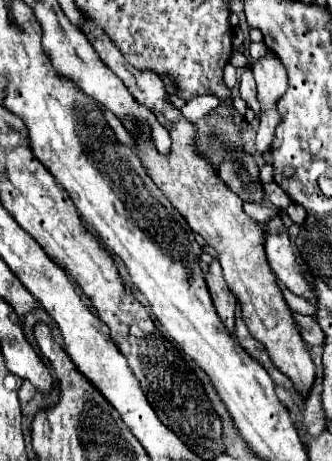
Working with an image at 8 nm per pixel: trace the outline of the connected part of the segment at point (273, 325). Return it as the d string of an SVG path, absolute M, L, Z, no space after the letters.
M86 21L84 23L84 33L88 39L92 39L92 45L100 59L124 81L124 85L130 89L130 93L136 97L138 103L146 105L160 125L164 125L170 135L172 135L172 153L168 157L160 155L152 145L146 135L146 127L142 127L142 137L134 141L136 145L136 155L140 161L146 165L148 175L152 181L162 189L162 193L168 197L168 201L180 211L180 215L186 219L190 229L204 237L204 241L218 251L218 261L224 269L224 279L228 287L232 287L232 293L236 295L238 303L242 305L242 317L250 329L250 333L260 339L260 343L266 345L268 355L272 357L274 365L286 373L296 389L306 395L308 389L314 383L316 369L314 363L308 355L306 343L300 337L300 331L296 325L292 325L292 311L284 303L282 291L276 283L276 277L268 265L266 253L264 253L264 225L258 221L252 221L244 211L242 211L242 199L232 193L224 183L220 183L218 175L212 171L206 159L194 153L192 147L192 135L196 133L196 127L188 123L178 109L174 109L168 103L168 95L164 89L162 79L152 73L150 69L140 71L134 69L128 61L124 61L122 53L116 49L116 45L108 39L108 35L94 23Z

